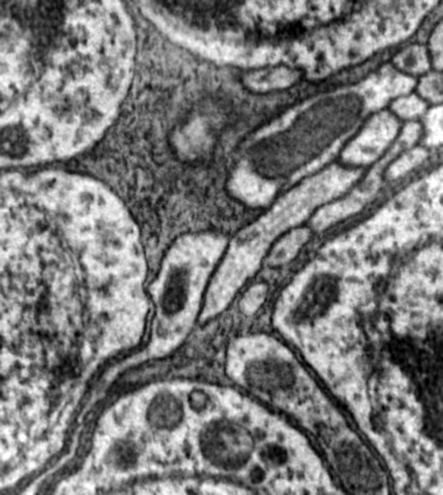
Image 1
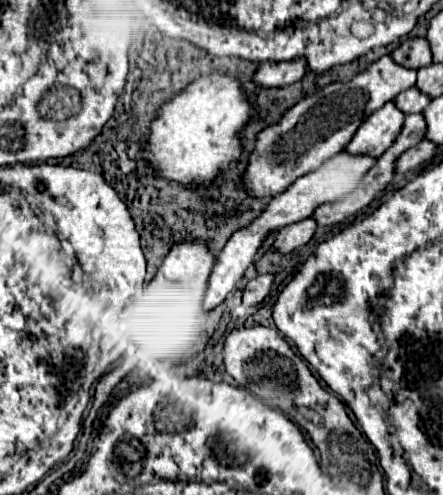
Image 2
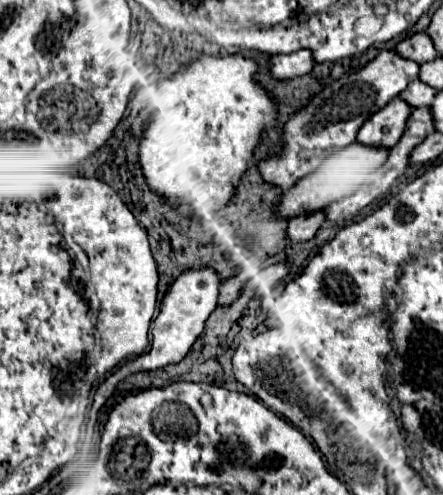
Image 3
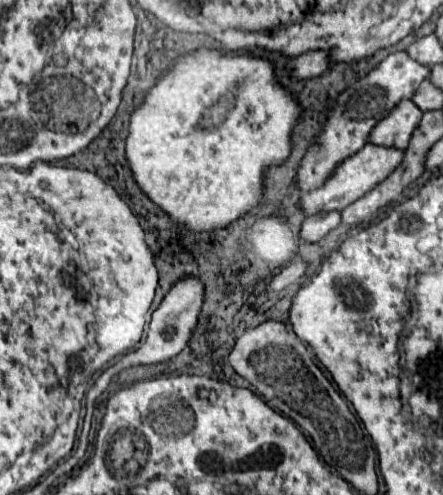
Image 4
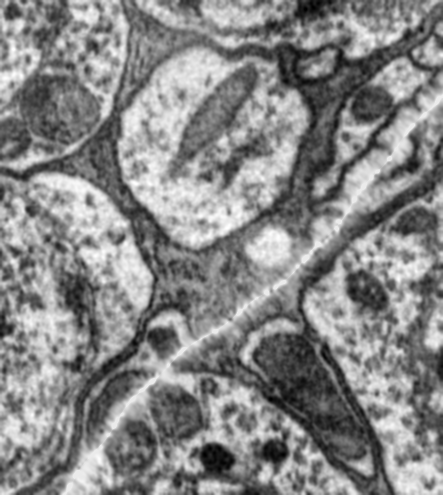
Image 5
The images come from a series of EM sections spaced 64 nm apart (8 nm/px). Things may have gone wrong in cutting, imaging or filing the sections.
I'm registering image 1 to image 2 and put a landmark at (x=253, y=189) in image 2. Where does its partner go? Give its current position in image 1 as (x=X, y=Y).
(x=257, y=192)

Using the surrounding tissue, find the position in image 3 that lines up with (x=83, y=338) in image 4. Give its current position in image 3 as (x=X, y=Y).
(x=87, y=344)

